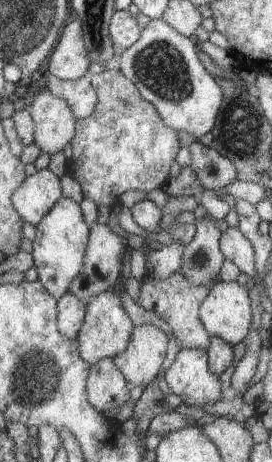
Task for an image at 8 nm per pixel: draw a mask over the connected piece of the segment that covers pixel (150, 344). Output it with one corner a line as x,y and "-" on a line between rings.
143,324
134,329
131,345
114,359
131,386
146,388
161,371
167,351
167,335
154,325

